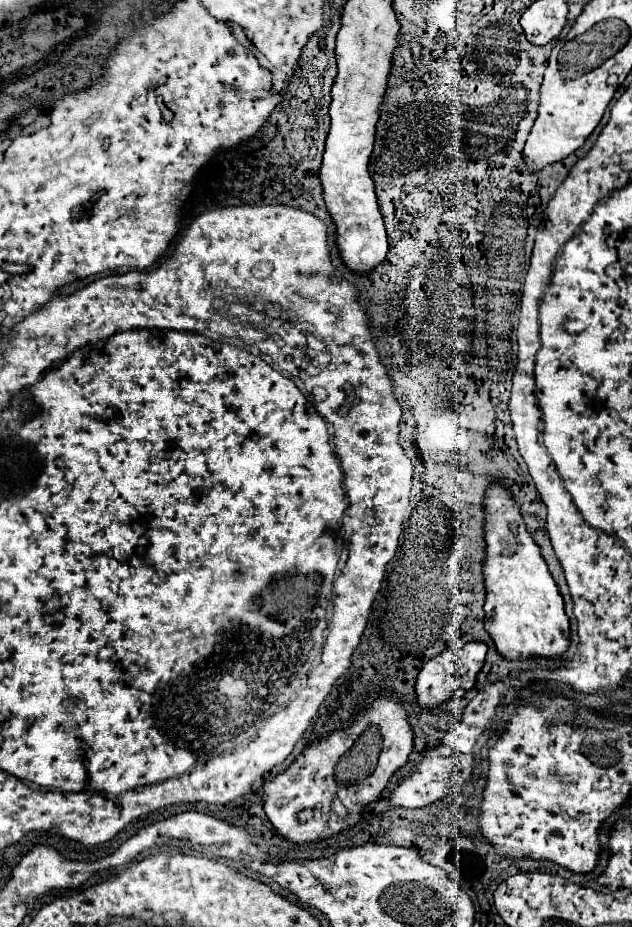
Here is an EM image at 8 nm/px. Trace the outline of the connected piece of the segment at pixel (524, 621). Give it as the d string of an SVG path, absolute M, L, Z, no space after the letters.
M496 480L488 486L484 494L484 542L486 542L486 556L484 556L484 584L486 584L486 604L484 604L484 626L486 632L492 636L498 652L508 660L524 660L530 656L558 656L566 652L570 644L570 622L564 614L564 602L558 592L558 586L548 572L548 566L540 554L538 544L532 540L526 524L522 522L520 506L514 502L510 490L500 486Z

